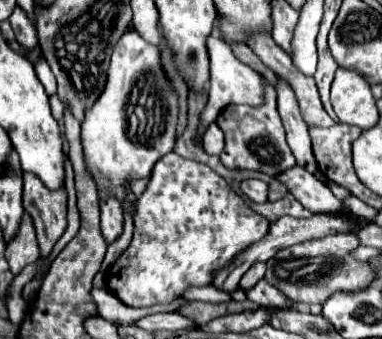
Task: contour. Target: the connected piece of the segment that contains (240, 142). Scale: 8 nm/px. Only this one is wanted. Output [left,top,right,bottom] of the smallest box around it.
[218,74,296,176]

